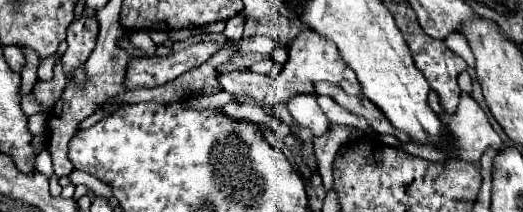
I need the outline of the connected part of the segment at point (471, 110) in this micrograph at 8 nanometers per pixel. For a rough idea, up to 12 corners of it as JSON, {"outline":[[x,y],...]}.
{"outline":[[467,93],[445,119],[473,165],[503,141],[489,117]]}

